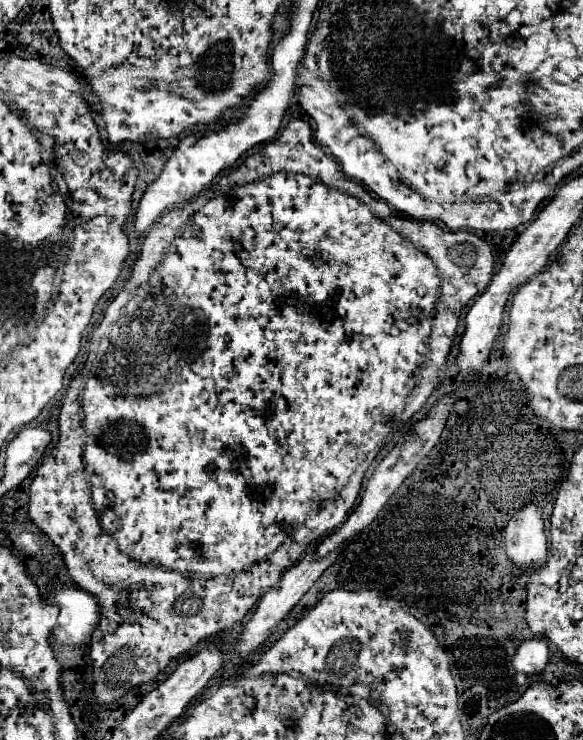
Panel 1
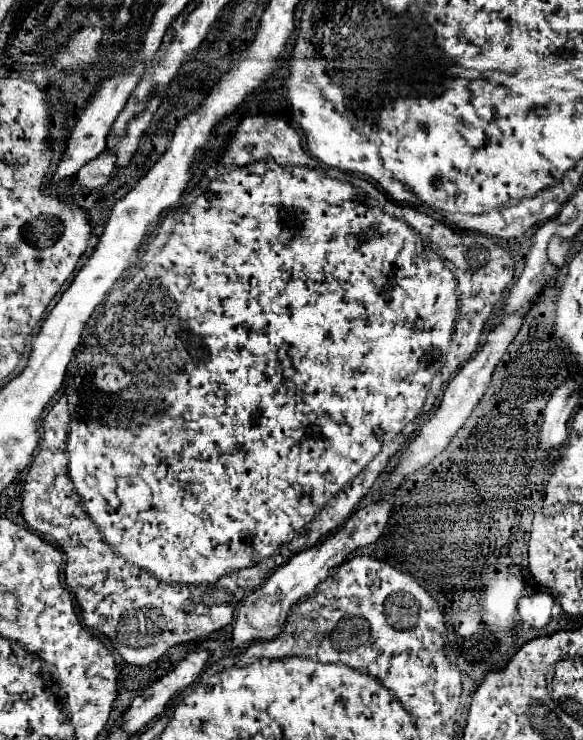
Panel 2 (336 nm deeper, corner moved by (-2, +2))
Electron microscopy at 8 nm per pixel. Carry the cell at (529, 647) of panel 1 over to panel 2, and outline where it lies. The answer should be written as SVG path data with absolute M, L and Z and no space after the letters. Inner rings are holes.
M536 591L520 599L518 611L520 611L524 625L544 627L550 621L552 605L554 605L554 597L548 591Z

